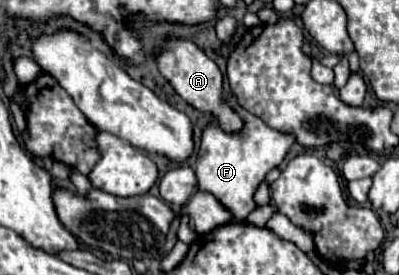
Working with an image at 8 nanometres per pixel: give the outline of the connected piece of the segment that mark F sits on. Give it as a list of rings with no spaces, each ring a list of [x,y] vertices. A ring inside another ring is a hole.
[[[231,99],[231,105],[243,115],[245,127],[237,135],[227,135],[215,123],[203,131],[197,165],[195,165],[195,173],[197,173],[197,181],[199,181],[197,191],[215,195],[219,199],[219,203],[235,215],[237,221],[245,221],[247,215],[253,209],[257,209],[253,195],[255,195],[259,183],[265,179],[265,175],[273,167],[277,167],[285,159],[289,147],[293,145],[293,137],[267,127],[259,117],[243,111],[235,99]]]

